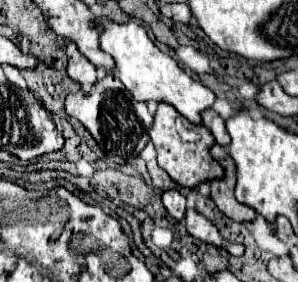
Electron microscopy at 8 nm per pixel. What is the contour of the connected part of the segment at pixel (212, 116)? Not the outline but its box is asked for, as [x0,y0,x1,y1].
[202,109,230,147]

